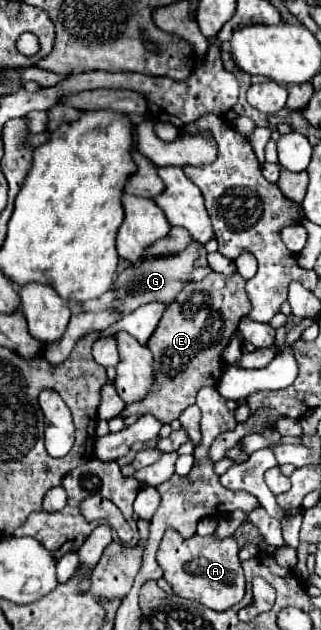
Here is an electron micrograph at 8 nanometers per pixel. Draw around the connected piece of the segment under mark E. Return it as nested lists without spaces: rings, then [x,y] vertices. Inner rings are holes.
[[[237,270],[231,276],[211,272],[207,278],[203,278],[201,282],[193,282],[193,286],[189,286],[189,290],[183,290],[177,296],[177,302],[173,302],[173,306],[169,306],[165,310],[161,322],[157,324],[157,328],[147,344],[147,348],[153,352],[153,358],[155,358],[153,368],[155,368],[157,382],[153,384],[153,390],[149,392],[149,396],[145,396],[145,400],[125,406],[125,410],[121,412],[123,418],[127,418],[131,414],[153,414],[161,422],[173,422],[175,418],[179,418],[179,414],[187,406],[195,404],[195,394],[203,386],[217,384],[217,378],[221,376],[221,370],[225,368],[225,364],[221,362],[221,350],[229,344],[229,338],[237,332],[237,322],[245,314],[251,312],[251,300],[247,296],[245,284],[247,284],[247,280]]]

